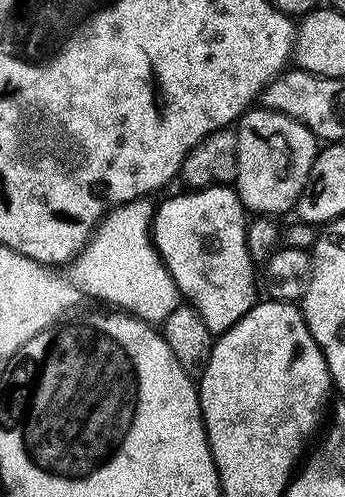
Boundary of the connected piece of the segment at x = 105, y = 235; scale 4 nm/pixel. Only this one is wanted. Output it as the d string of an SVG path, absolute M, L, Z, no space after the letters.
M151 198L135 199L111 208L92 233L88 244L72 260L72 279L92 299L113 303L129 315L153 325L163 324L164 318L178 305L178 292L172 274L160 260L152 244Z

